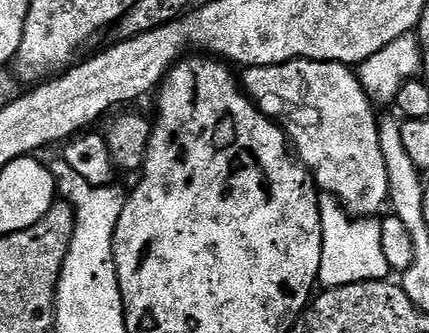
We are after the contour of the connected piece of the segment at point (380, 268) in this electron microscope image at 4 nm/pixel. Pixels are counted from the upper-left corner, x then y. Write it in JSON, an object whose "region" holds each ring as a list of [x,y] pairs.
{"region":[[[338,208],[323,214],[318,254],[318,280],[323,289],[352,283],[385,281],[389,277],[392,269],[383,256],[383,231],[368,222],[371,221],[349,218],[345,211]]]}

